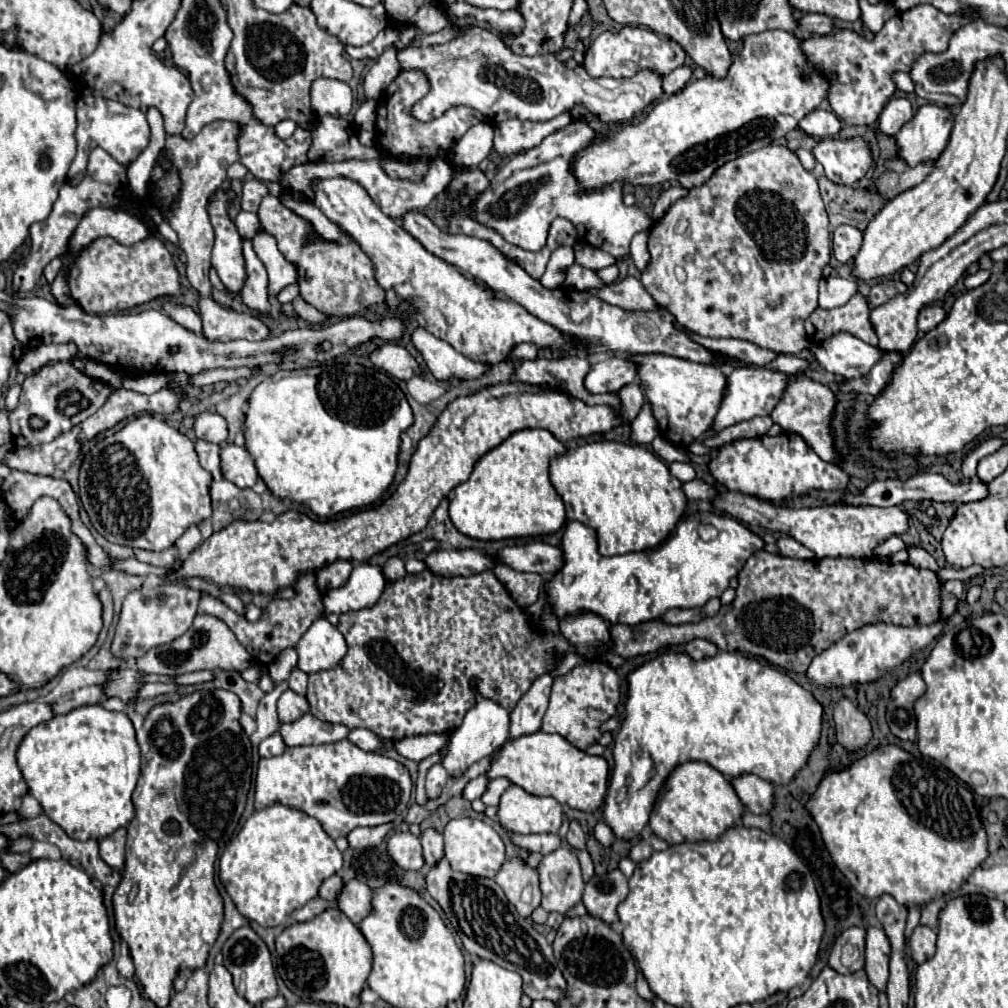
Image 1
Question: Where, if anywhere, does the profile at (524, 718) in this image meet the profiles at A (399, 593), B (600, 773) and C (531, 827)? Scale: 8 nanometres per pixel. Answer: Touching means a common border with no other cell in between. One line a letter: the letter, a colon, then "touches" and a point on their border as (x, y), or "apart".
A: touches (527, 689)
B: touches (524, 735)
C: apart

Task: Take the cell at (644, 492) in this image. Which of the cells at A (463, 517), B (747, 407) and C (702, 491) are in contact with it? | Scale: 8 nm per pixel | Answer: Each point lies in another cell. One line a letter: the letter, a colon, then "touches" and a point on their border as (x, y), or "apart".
A: touches (554, 486)
B: apart
C: touches (684, 492)

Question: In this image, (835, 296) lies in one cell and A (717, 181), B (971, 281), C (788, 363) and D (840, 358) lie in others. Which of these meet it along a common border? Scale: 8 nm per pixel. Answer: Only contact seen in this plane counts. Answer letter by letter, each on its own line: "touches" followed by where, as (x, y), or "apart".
A: touches (817, 292)
B: apart
C: apart
D: apart

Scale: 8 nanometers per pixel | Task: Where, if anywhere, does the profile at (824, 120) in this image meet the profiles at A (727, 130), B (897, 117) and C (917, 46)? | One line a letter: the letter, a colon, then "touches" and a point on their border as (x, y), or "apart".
A: touches (805, 115)
B: apart
C: touches (835, 114)

